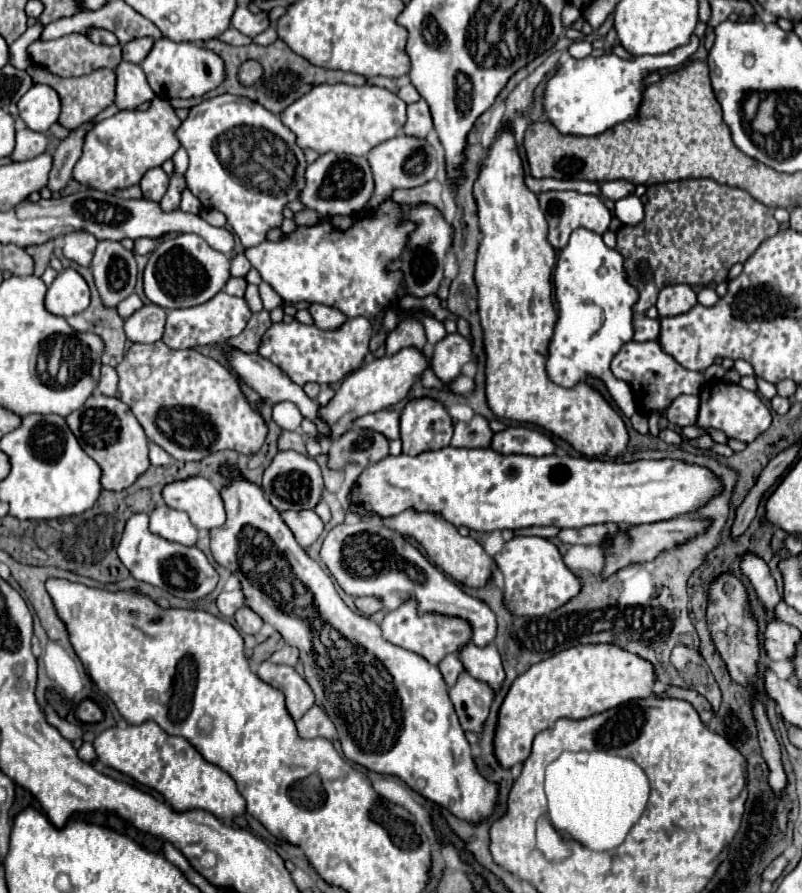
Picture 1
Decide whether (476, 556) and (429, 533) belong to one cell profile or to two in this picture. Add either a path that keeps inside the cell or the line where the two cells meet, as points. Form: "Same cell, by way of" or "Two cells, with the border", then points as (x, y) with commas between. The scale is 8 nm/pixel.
Same cell, by way of (441, 533)

